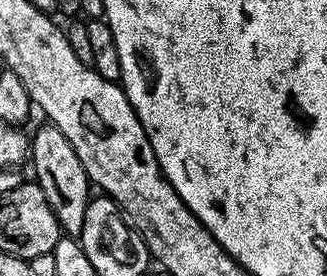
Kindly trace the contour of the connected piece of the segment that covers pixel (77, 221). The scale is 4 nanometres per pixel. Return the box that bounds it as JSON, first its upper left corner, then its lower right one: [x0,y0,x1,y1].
[29,123,92,237]

